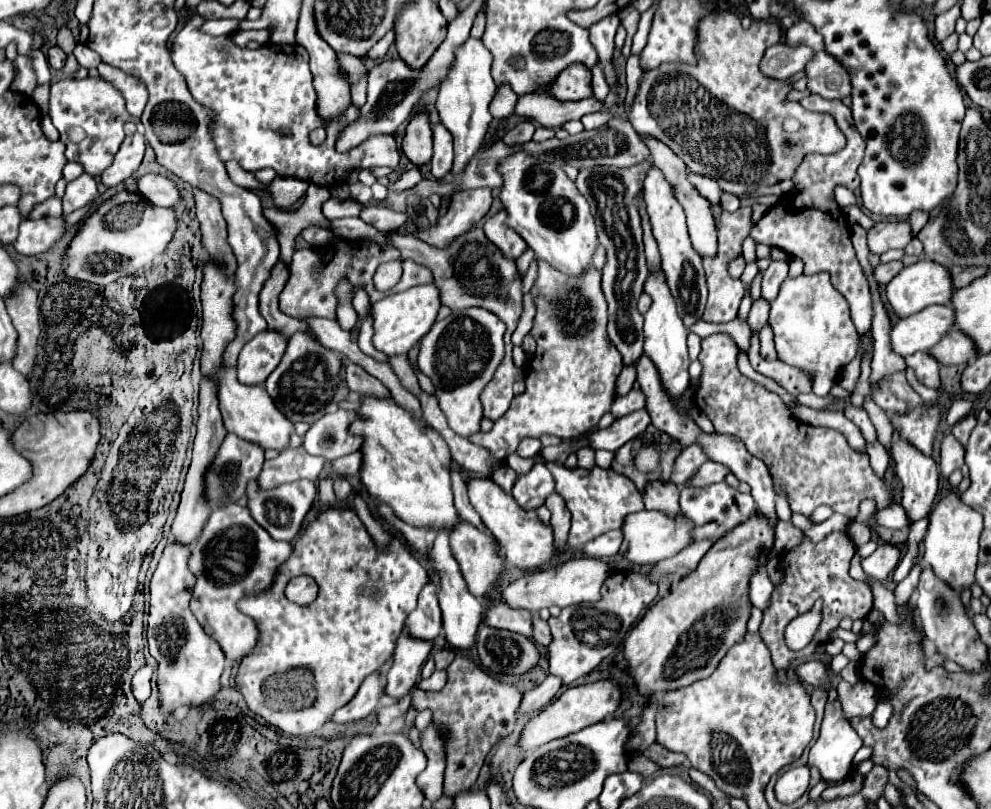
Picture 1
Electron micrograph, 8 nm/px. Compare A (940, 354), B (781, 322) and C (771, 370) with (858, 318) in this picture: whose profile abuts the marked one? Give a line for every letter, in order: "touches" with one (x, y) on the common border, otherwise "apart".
A: apart
B: touches (840, 294)
C: apart

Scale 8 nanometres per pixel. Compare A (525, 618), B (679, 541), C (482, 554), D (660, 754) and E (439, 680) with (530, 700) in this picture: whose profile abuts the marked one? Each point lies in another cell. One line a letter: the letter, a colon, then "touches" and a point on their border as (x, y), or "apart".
A: apart
B: apart
C: apart
D: apart
E: apart

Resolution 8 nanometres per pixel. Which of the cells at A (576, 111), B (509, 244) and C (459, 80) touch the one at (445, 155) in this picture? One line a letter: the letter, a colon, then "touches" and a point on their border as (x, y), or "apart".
A: apart
B: apart
C: touches (452, 142)

